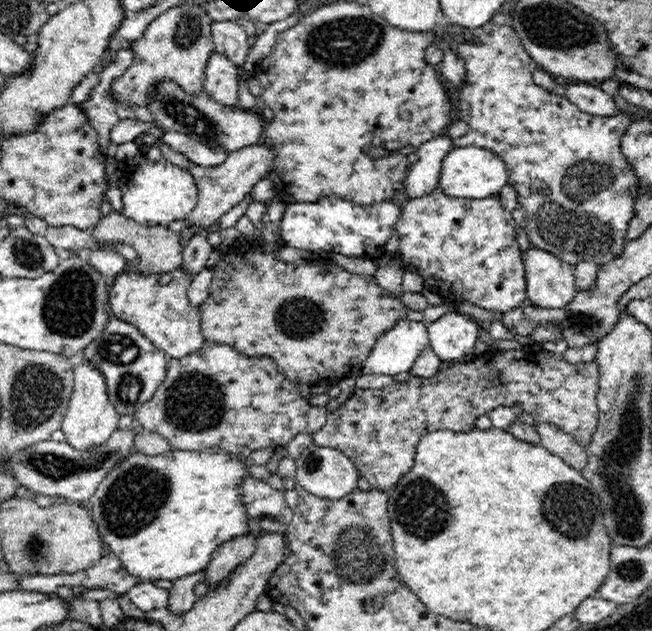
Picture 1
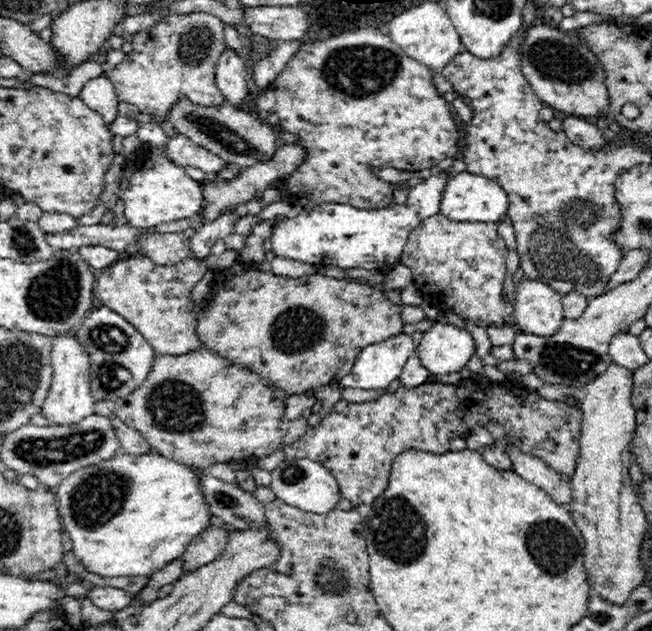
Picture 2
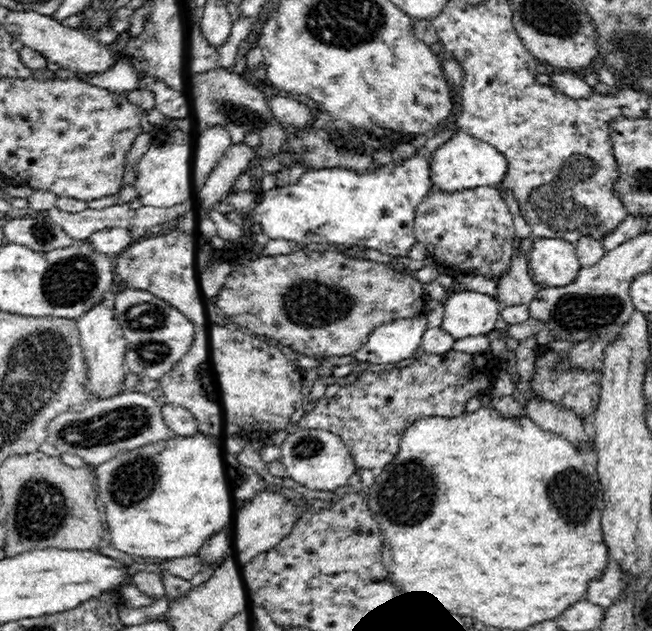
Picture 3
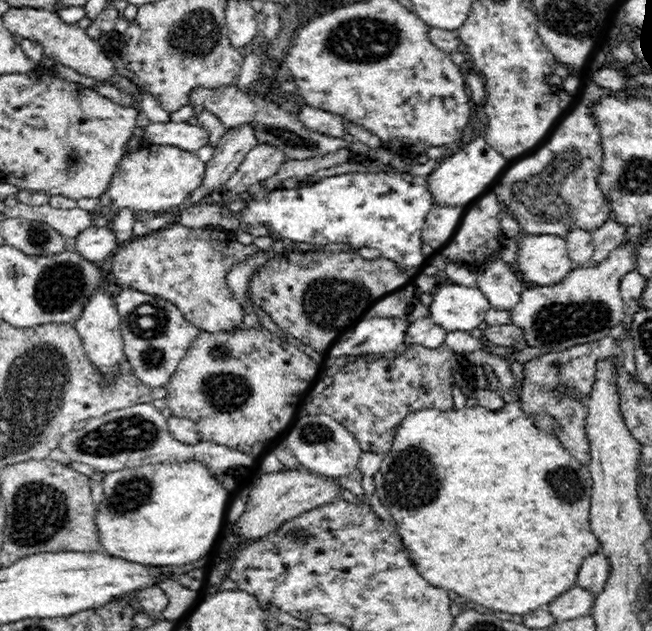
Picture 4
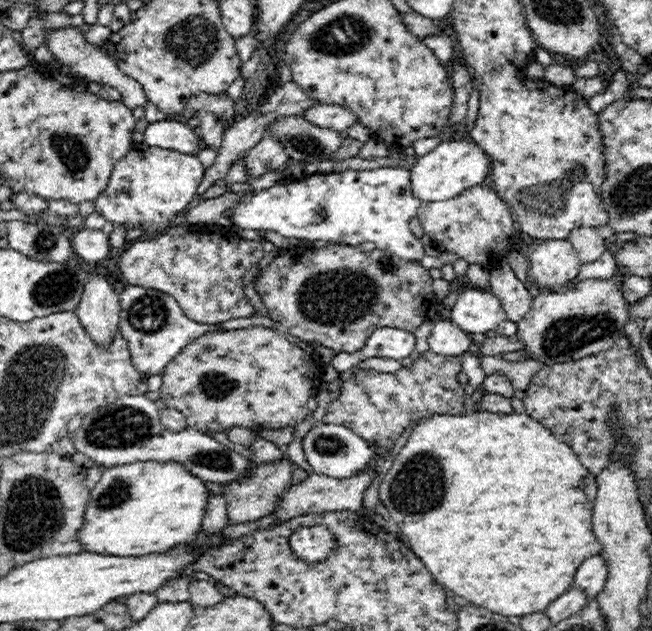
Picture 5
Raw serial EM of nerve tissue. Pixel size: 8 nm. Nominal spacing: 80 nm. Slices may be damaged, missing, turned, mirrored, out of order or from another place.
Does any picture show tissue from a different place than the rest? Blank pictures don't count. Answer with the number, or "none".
none

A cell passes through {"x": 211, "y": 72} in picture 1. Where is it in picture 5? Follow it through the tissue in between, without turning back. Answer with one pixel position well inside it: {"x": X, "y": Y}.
{"x": 237, "y": 13}

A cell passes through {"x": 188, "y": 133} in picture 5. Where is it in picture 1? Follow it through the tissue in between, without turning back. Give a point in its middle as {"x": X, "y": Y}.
{"x": 204, "y": 154}

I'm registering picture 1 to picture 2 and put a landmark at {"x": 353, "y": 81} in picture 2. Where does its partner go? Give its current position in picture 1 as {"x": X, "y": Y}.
{"x": 335, "y": 58}

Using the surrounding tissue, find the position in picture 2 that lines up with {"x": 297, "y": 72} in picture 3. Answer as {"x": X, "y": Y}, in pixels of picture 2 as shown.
{"x": 310, "y": 120}

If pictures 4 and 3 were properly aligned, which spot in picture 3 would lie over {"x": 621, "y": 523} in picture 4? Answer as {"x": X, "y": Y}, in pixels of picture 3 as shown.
{"x": 629, "y": 533}

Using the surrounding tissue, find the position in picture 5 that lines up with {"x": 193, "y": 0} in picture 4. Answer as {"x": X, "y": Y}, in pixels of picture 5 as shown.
{"x": 192, "y": 0}

